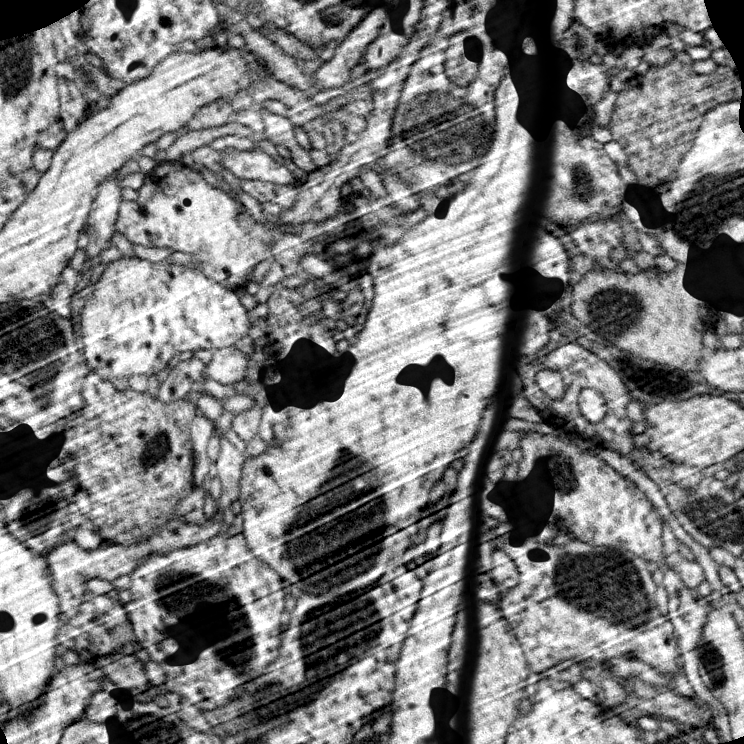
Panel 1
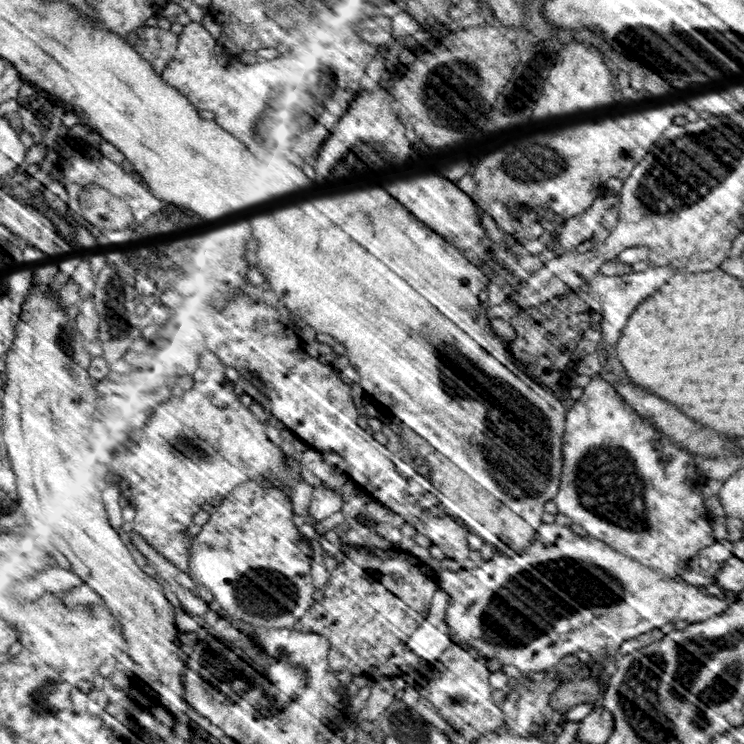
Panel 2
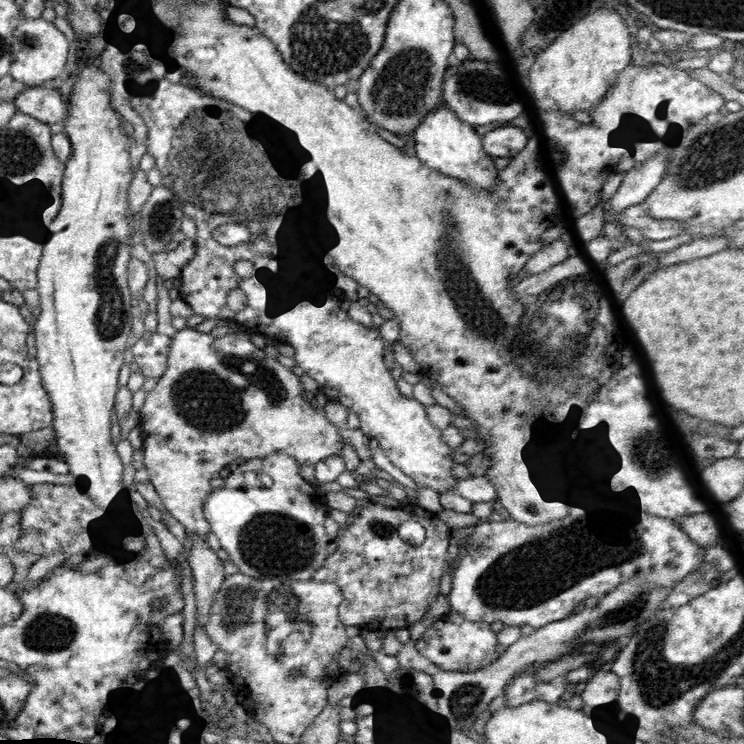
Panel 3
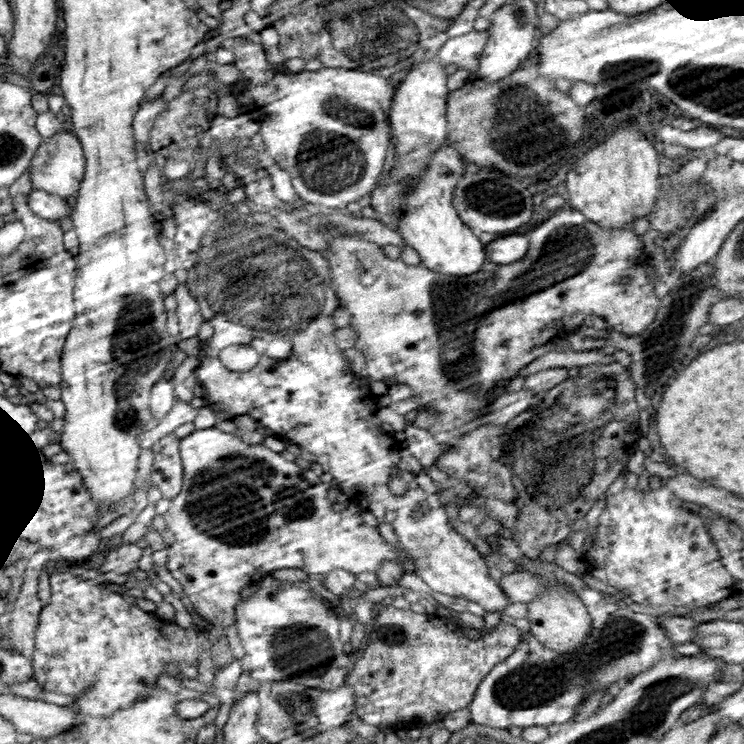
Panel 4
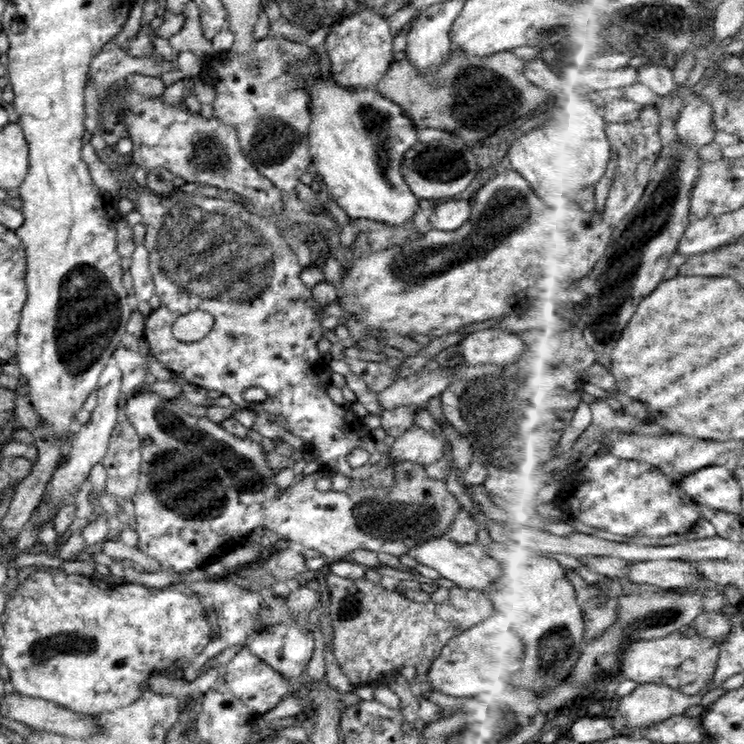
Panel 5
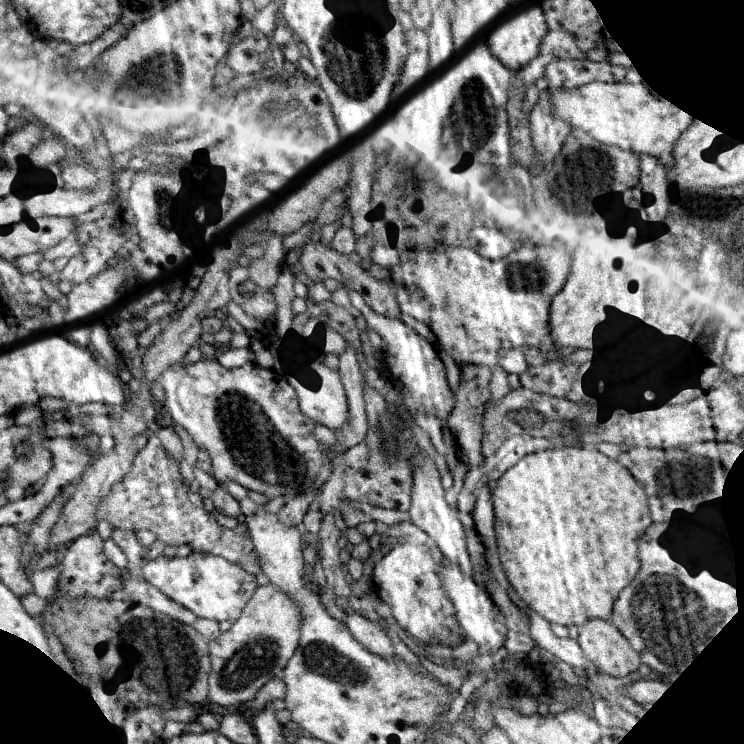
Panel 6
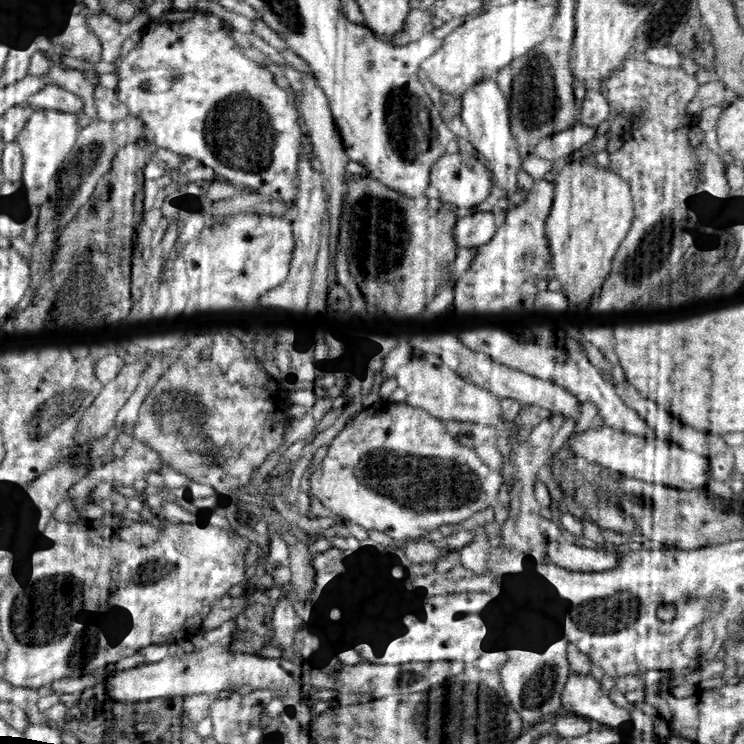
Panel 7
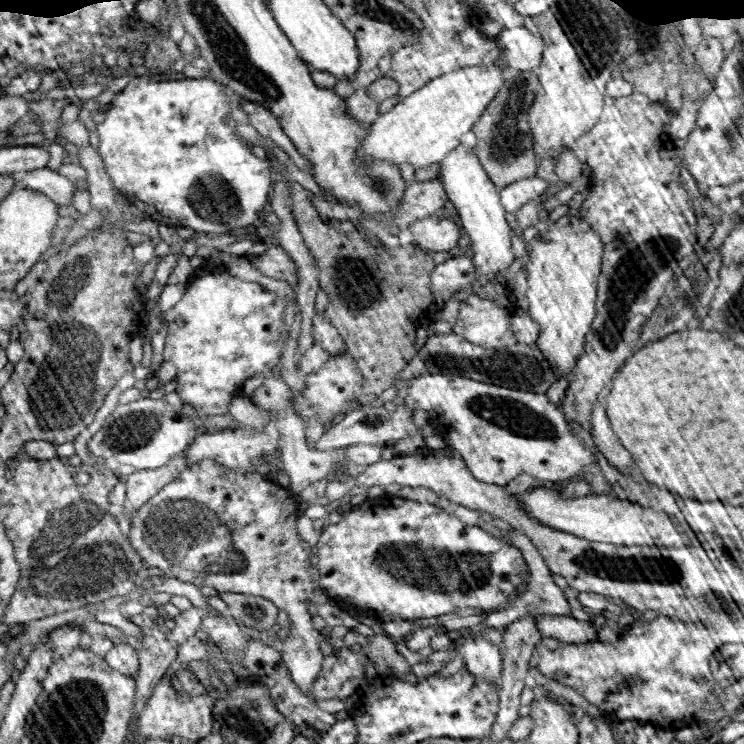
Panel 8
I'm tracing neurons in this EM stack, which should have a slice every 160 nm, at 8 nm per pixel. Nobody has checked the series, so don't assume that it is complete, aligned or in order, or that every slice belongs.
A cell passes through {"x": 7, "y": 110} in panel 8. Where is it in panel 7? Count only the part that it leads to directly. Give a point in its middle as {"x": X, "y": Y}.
{"x": 17, "y": 65}

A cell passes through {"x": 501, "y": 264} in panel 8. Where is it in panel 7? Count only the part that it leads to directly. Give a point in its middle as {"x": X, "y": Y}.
{"x": 484, "y": 114}

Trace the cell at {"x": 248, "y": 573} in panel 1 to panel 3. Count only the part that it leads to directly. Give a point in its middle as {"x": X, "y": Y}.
{"x": 526, "y": 576}

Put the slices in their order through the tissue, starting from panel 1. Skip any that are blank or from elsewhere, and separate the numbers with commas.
1, 2, 3, 4, 5, 6, 7, 8

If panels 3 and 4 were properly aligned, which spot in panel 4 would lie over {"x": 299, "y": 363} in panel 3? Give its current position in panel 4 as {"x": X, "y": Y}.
{"x": 318, "y": 467}

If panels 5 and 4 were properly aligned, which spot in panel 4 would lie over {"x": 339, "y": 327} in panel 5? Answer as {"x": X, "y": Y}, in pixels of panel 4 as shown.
{"x": 389, "y": 359}

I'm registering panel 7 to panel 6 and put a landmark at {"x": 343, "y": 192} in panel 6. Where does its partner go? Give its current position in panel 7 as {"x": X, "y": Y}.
{"x": 338, "y": 285}

